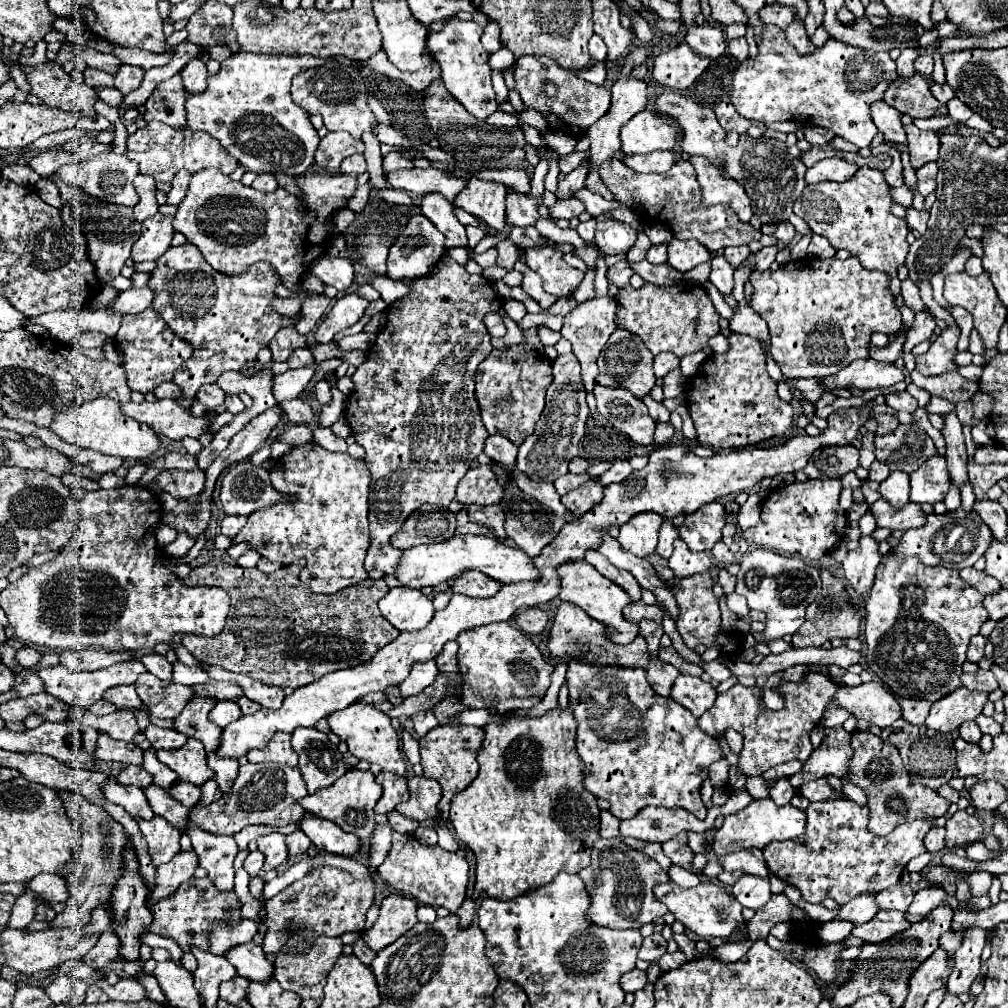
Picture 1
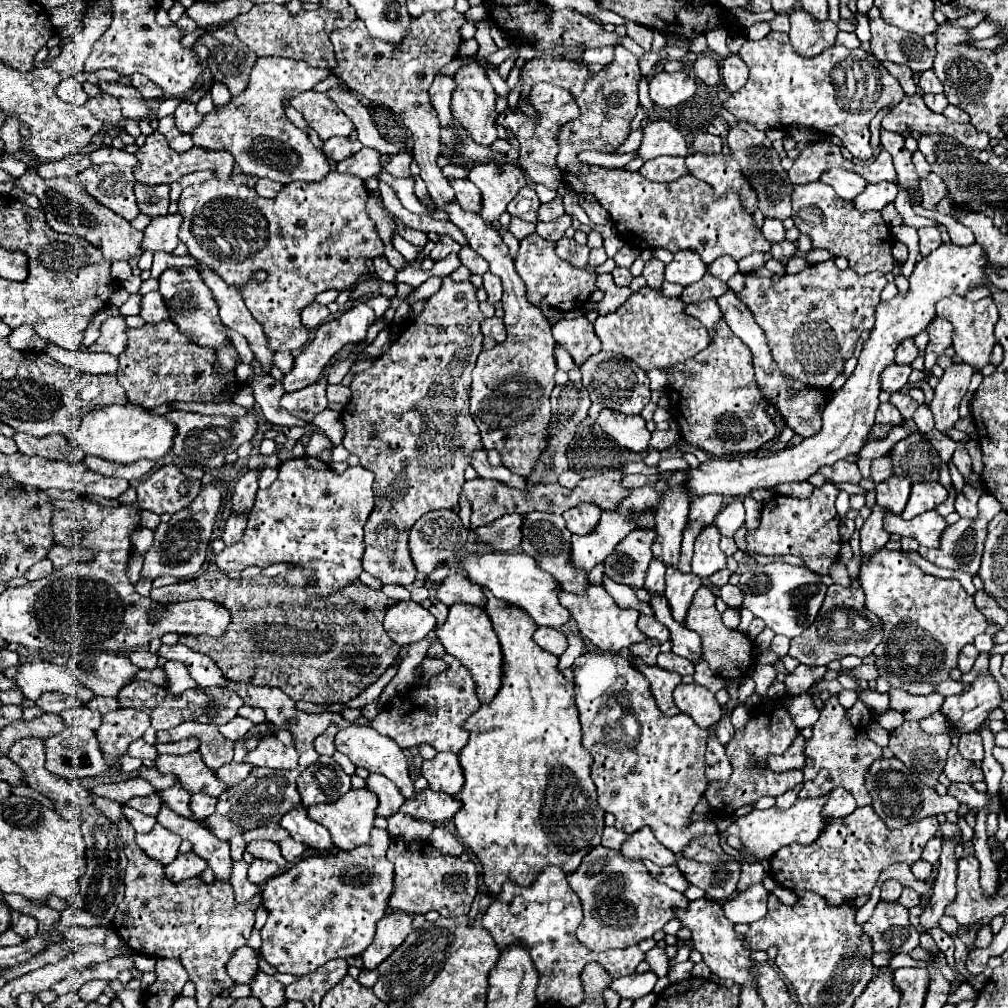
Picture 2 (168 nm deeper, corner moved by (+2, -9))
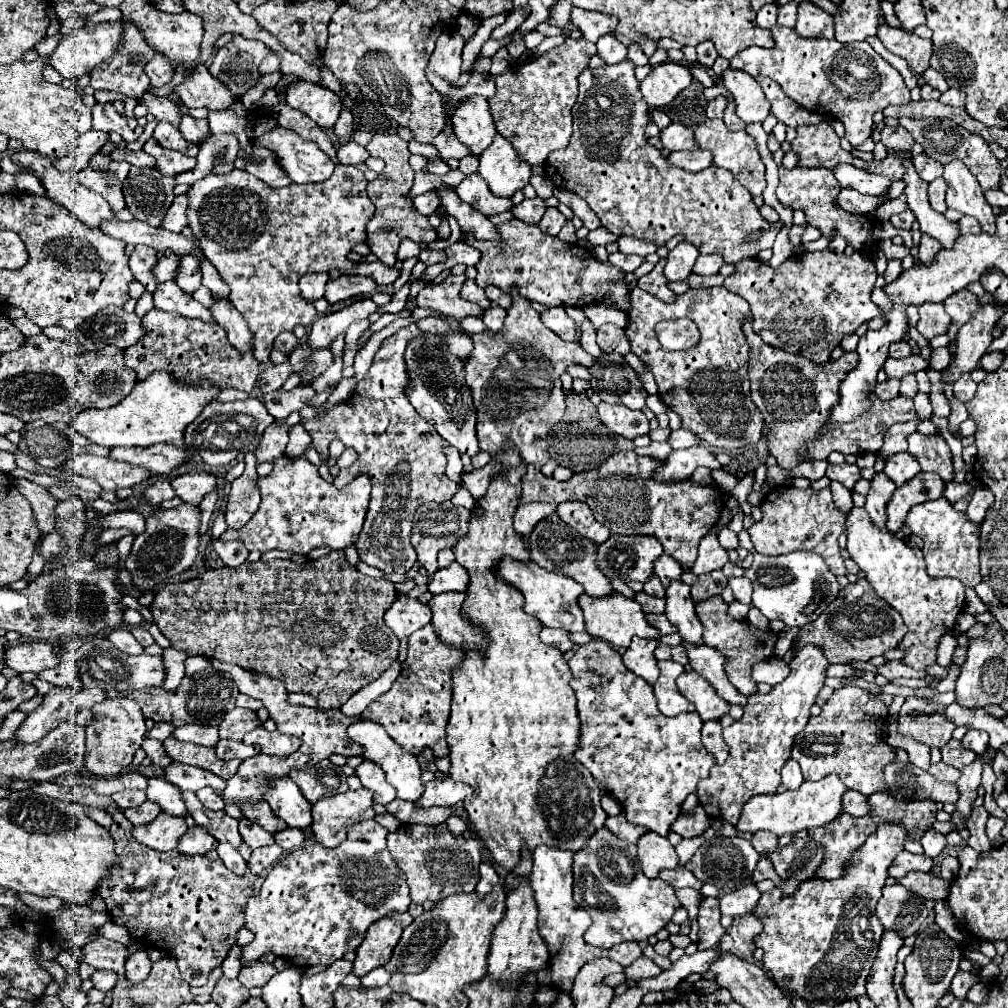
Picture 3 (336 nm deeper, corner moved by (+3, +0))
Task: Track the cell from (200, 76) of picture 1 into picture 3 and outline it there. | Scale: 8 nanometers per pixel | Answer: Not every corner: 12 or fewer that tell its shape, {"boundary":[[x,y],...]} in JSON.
{"boundary":[[183,114],[179,132],[195,144],[209,134],[205,118]]}

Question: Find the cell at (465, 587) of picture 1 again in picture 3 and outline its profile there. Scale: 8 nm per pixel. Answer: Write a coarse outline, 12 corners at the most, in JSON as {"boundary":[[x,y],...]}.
{"boundary":[[453,562],[431,576],[431,594],[465,592],[469,574]]}

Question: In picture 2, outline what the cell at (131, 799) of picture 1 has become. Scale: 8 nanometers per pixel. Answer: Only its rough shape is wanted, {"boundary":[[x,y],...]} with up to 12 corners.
{"boundary":[[124,805],[124,815],[136,833],[148,833],[156,817]]}

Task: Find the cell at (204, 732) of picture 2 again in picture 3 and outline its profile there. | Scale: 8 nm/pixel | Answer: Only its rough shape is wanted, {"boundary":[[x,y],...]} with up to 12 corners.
{"boundary":[[169,722],[155,724],[149,738],[165,740],[173,734],[175,726]]}

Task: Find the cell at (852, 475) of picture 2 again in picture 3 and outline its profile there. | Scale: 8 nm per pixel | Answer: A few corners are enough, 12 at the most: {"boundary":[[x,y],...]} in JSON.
{"boundary":[[829,464],[827,476],[853,490],[857,464]]}

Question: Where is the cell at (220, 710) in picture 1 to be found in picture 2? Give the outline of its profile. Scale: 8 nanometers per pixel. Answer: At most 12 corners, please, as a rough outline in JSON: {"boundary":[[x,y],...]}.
{"boundary":[[234,717],[220,727],[220,733],[230,739],[242,739],[250,729],[252,721]]}

